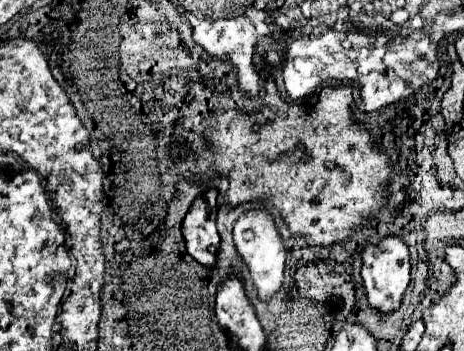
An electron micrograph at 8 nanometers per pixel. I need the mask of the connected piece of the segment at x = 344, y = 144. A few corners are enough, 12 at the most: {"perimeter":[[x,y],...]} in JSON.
{"perimeter":[[267,80],[259,114],[215,114],[231,206],[269,198],[331,246],[383,206],[385,154],[351,86],[315,108]]}

